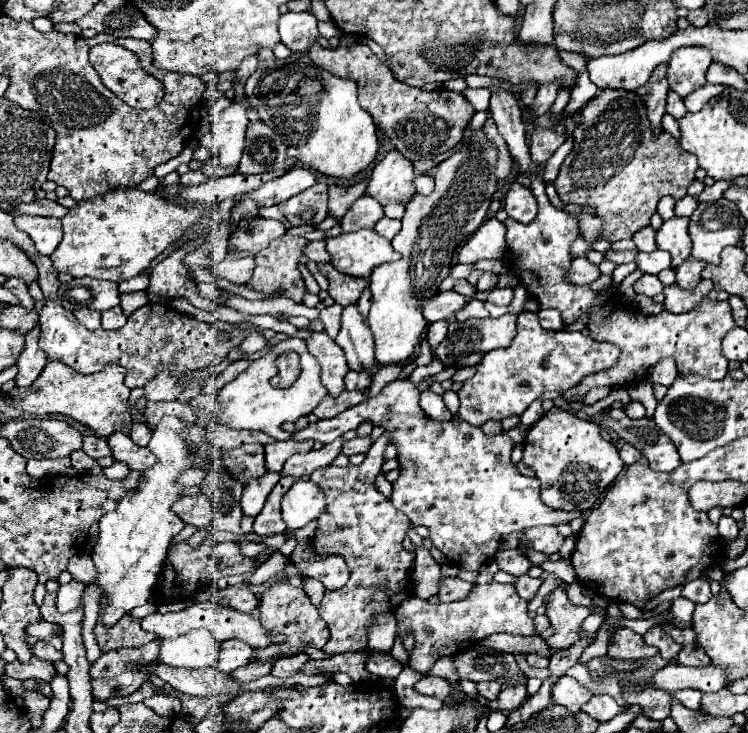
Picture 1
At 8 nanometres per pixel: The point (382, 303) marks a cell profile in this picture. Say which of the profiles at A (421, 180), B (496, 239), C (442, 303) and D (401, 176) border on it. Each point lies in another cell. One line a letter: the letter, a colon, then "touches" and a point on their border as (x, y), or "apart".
A: touches (432, 181)
B: touches (467, 238)
C: touches (423, 305)
D: touches (406, 204)

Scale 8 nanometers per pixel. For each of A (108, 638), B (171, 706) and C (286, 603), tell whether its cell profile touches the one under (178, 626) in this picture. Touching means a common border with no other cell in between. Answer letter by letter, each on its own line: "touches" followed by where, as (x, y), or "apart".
A: touches (146, 630)
B: apart
C: touches (268, 633)

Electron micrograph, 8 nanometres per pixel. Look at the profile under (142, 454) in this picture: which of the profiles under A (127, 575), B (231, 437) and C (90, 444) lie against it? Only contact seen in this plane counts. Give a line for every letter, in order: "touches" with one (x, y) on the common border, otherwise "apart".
A: touches (155, 461)
B: apart
C: touches (108, 445)

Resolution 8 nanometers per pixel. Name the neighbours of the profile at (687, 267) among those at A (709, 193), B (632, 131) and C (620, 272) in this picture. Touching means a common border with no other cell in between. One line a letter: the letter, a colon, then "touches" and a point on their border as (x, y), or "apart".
A: apart
B: apart
C: apart

